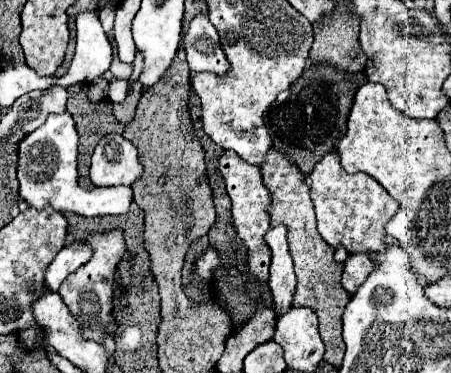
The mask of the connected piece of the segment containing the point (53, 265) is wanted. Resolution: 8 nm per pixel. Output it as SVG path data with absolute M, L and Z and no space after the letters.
M84 239L78 243L72 243L70 247L64 247L46 267L46 285L52 291L58 291L66 275L76 271L80 265L84 265L91 256L92 249L84 245Z

